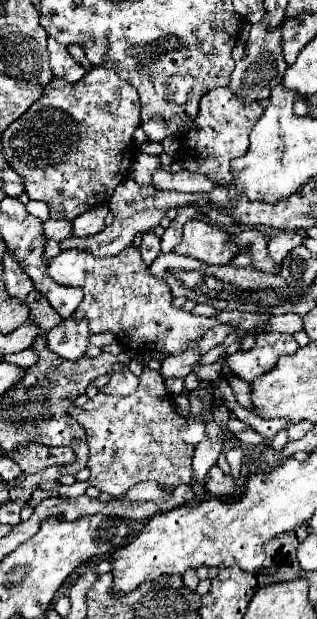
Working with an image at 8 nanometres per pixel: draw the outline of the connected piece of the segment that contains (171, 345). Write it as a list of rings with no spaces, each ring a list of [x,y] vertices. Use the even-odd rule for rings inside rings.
[[[135,246],[125,248],[125,252],[111,256],[107,260],[93,260],[93,256],[81,256],[81,252],[61,252],[49,262],[49,276],[61,286],[79,286],[83,288],[83,300],[73,312],[75,320],[87,320],[89,330],[93,334],[111,332],[117,342],[126,349],[138,351],[167,352],[181,354],[185,346],[203,338],[203,334],[217,326],[227,324],[235,332],[237,330],[253,330],[263,328],[269,320],[267,314],[251,314],[251,312],[219,312],[211,318],[193,316],[181,308],[173,306],[173,296],[169,294],[169,286],[151,276],[145,266],[139,250]]]

